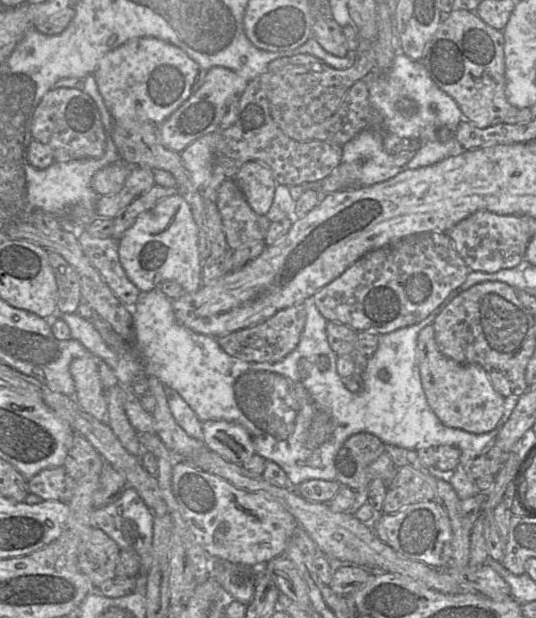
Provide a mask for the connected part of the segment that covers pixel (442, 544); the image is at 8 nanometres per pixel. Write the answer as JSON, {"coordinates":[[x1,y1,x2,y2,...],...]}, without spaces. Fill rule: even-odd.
{"coordinates":[[435,500,411,504,396,513,380,512,374,519,374,532,404,558,433,568,449,565,452,557,452,528,444,509]]}

